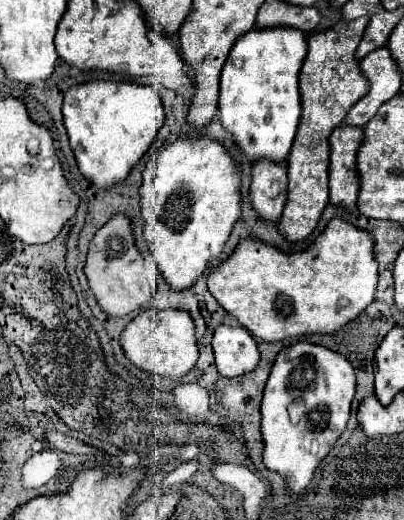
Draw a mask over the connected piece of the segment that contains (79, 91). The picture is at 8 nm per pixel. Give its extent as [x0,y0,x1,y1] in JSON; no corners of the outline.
[62,81,164,189]

